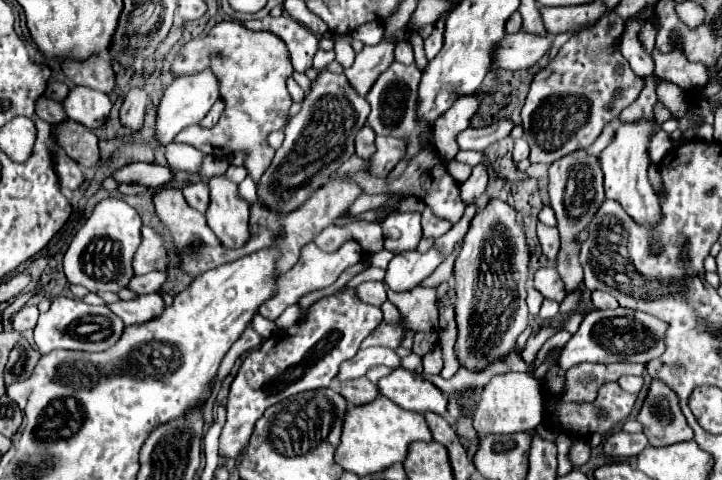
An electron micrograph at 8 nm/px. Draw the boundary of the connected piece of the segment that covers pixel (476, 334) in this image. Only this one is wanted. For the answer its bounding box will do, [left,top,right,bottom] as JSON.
[455,199,531,371]

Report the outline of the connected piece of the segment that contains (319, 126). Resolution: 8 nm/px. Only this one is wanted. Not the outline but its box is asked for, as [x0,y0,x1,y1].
[257,69,367,215]

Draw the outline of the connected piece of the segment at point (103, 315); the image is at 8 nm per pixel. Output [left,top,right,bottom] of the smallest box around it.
[35,297,123,353]

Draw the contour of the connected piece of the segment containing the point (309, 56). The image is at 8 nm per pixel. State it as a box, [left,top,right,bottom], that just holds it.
[243,15,319,73]

